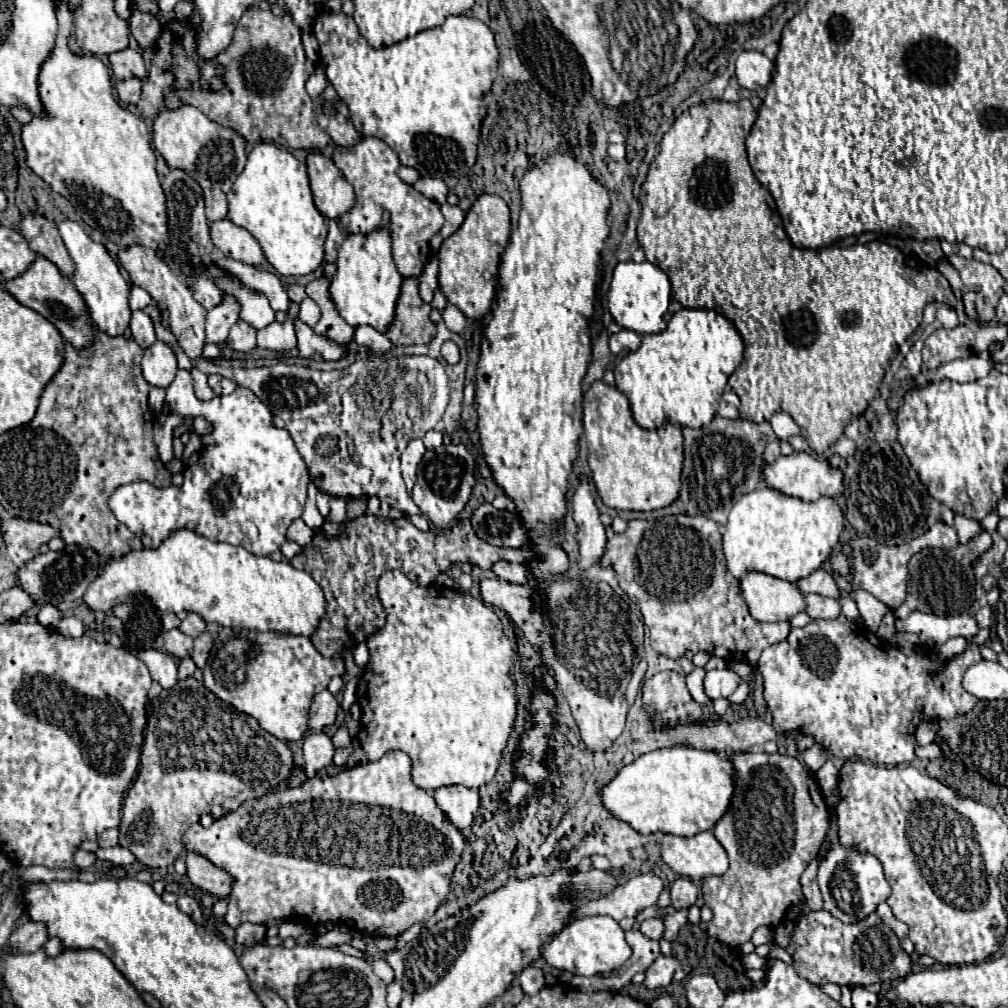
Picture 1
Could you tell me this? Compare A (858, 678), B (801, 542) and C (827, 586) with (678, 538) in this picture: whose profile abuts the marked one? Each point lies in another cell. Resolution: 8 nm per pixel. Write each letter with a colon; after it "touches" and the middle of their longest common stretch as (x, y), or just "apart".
A: touches (773, 644)
B: touches (724, 557)
C: apart

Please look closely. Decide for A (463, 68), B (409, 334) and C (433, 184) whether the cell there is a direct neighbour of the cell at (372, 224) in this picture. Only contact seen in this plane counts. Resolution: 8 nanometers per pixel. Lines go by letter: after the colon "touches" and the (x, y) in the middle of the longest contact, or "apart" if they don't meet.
A: touches (387, 144)
B: touches (411, 277)
C: touches (426, 195)

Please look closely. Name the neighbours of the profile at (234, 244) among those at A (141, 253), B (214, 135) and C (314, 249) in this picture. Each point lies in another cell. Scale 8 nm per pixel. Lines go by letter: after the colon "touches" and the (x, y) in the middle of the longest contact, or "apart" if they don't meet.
A: apart
B: touches (218, 220)
C: touches (250, 233)

